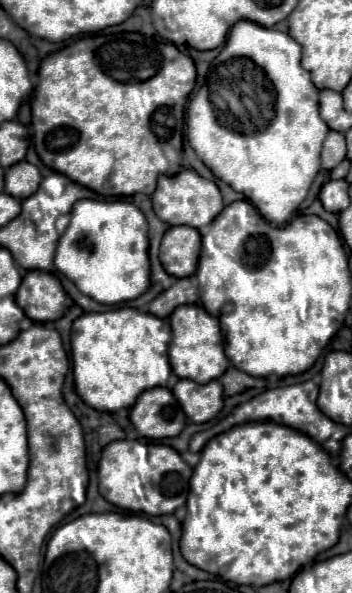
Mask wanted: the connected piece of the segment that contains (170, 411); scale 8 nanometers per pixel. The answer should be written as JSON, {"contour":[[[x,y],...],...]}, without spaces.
{"contour":[[[156,387],[138,397],[130,409],[130,421],[140,437],[164,439],[176,437],[182,431],[186,415],[170,389]]]}

